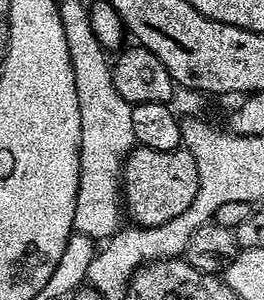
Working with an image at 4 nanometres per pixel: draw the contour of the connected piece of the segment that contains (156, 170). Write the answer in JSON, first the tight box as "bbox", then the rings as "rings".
{"bbox":[119,147,203,228],"rings":[[[134,147],[121,165],[119,179],[124,211],[134,225],[142,228],[158,228],[163,222],[171,222],[171,218],[183,214],[203,183],[195,158],[183,147],[175,150]]]}

